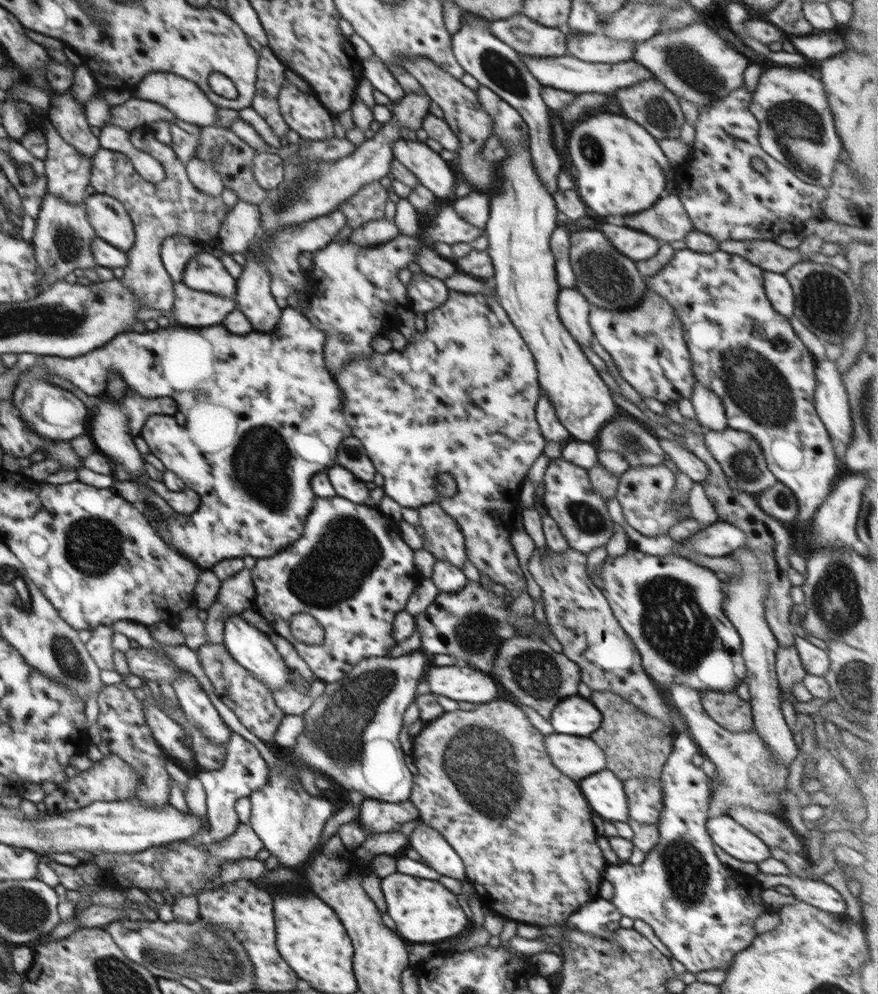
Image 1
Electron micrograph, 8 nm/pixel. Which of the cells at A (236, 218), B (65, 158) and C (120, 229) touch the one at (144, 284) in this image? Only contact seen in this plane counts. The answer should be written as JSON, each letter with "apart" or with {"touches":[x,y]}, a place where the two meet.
{"A":{"touches":[220,224]},"B":{"touches":[91,173]},"C":{"touches":[126,212]}}

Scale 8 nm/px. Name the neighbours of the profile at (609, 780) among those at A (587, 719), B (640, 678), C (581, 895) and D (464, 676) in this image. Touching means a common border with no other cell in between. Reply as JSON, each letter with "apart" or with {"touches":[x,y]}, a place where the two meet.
{"A":"apart","B":"apart","C":{"touches":[584,796]},"D":"apart"}

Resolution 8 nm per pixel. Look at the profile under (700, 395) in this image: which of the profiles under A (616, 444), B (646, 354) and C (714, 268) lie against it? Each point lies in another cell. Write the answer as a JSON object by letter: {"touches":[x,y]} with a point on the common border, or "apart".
{"A":"apart","B":{"touches":[692,389]},"C":{"touches":[717,397]}}

